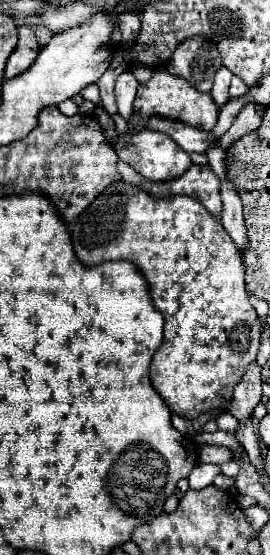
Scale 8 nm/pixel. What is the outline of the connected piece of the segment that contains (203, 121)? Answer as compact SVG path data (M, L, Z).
M156 69L154 75L150 77L150 81L140 83L134 107L138 109L136 113L140 115L140 119L136 117L130 123L130 131L142 129L142 125L144 125L142 119L146 115L162 115L162 117L170 117L170 119L180 119L182 123L188 123L192 127L202 127L202 131L210 131L218 117L218 105L214 103L214 99L208 93L202 93L202 91L190 87L190 83L186 83L186 79L178 79L176 75L170 75L166 69Z

